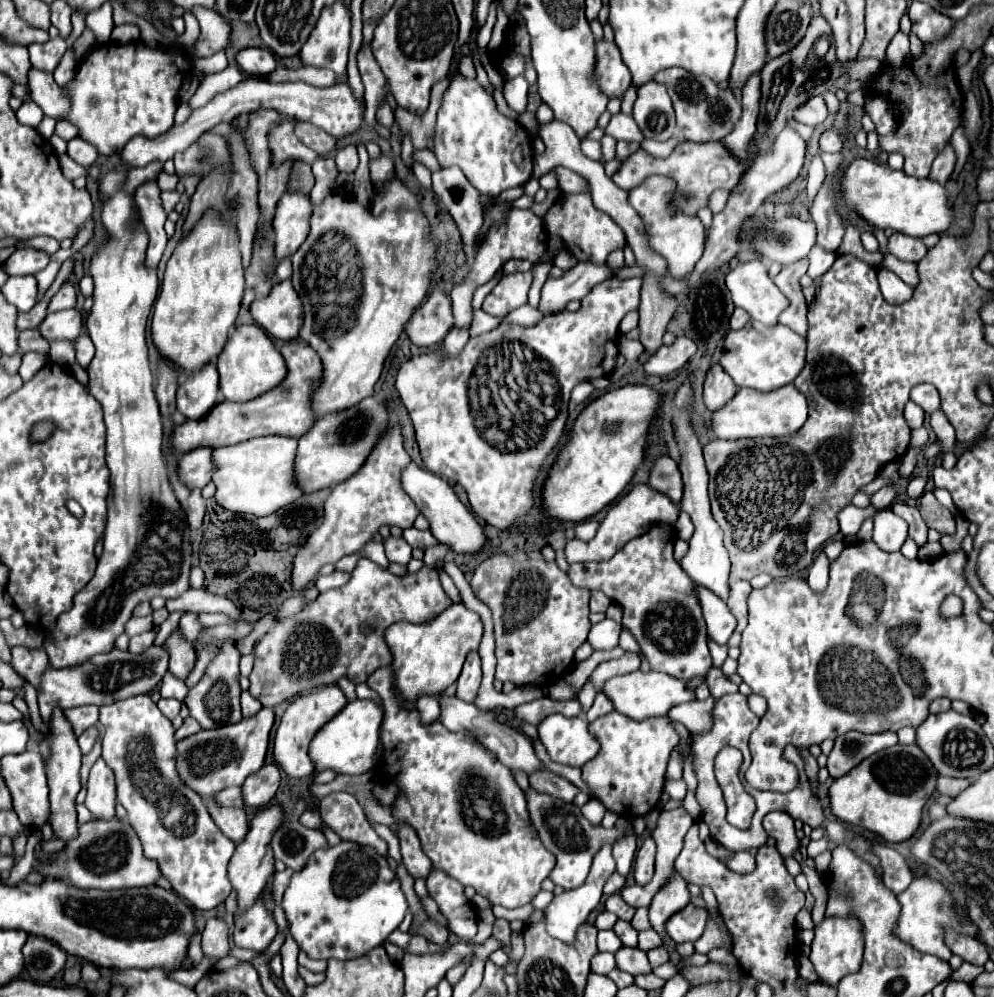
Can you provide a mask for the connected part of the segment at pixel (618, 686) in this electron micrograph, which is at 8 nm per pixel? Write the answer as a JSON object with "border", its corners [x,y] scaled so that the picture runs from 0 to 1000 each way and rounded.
{"border":[[[637,673],[633,677],[623,677],[617,679],[609,685],[607,695],[617,703],[619,711],[639,723],[651,721],[651,719],[661,719],[661,717],[671,717],[671,713],[683,705],[693,705],[699,703],[699,693],[691,689],[689,681],[677,681],[675,677],[661,675],[661,673]]]}

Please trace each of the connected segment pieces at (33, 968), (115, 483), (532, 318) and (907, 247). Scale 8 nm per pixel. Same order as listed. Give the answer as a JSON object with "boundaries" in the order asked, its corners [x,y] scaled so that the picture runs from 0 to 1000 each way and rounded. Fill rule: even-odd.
{"boundaries":[[[[29,938],[23,958],[25,972],[33,984],[51,984],[55,976],[65,970],[65,954],[45,940]]],[[[120,168],[100,184],[100,190],[110,196],[102,212],[102,222],[112,234],[112,242],[98,250],[92,260],[96,304],[86,322],[98,350],[88,368],[88,392],[102,404],[108,426],[106,462],[112,472],[108,529],[96,579],[77,595],[73,611],[57,621],[51,637],[43,643],[43,651],[55,671],[75,669],[94,657],[110,655],[142,603],[150,603],[156,597],[174,601],[190,591],[190,527],[170,486],[162,454],[164,420],[154,394],[146,344],[148,318],[158,298],[160,282],[156,272],[144,268],[150,240],[142,222],[130,226],[134,198],[122,192],[126,176],[128,168]]],[[[524,306],[524,308],[516,310],[506,322],[514,322],[514,324],[522,324],[522,326],[538,326],[544,318],[546,318],[546,314],[542,310],[534,310],[532,306]]],[[[900,234],[894,238],[892,252],[906,262],[927,262],[933,254],[933,248],[925,240]]]]}

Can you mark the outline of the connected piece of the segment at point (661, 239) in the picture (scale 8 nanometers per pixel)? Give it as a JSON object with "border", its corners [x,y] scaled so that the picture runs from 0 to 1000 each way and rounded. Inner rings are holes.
{"border":[[[657,176],[649,180],[641,190],[633,192],[633,204],[637,204],[637,210],[643,214],[643,218],[649,224],[649,234],[653,240],[653,248],[663,254],[671,266],[677,278],[687,278],[693,272],[697,272],[699,264],[707,256],[709,248],[709,228],[701,218],[689,216],[677,208],[677,182],[673,178]]]}

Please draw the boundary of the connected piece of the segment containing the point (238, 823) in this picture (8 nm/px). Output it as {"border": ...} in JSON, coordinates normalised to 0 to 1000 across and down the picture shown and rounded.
{"border":[[[208,799],[206,805],[208,805],[208,811],[210,811],[210,817],[214,819],[216,827],[230,840],[234,842],[236,846],[240,846],[248,831],[251,831],[251,823],[248,823],[248,815],[246,811],[236,811],[236,809],[222,809],[220,805],[214,805],[216,799]]]}

